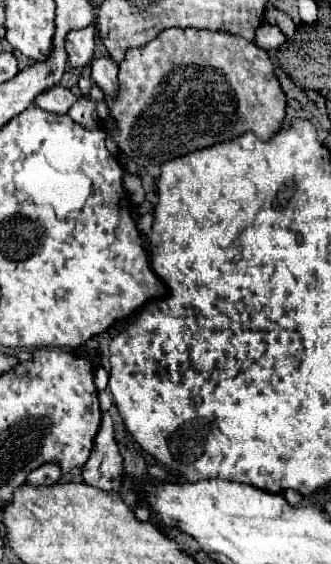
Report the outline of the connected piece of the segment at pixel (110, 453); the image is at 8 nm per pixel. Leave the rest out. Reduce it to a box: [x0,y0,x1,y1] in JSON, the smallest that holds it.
[81,413,123,491]

